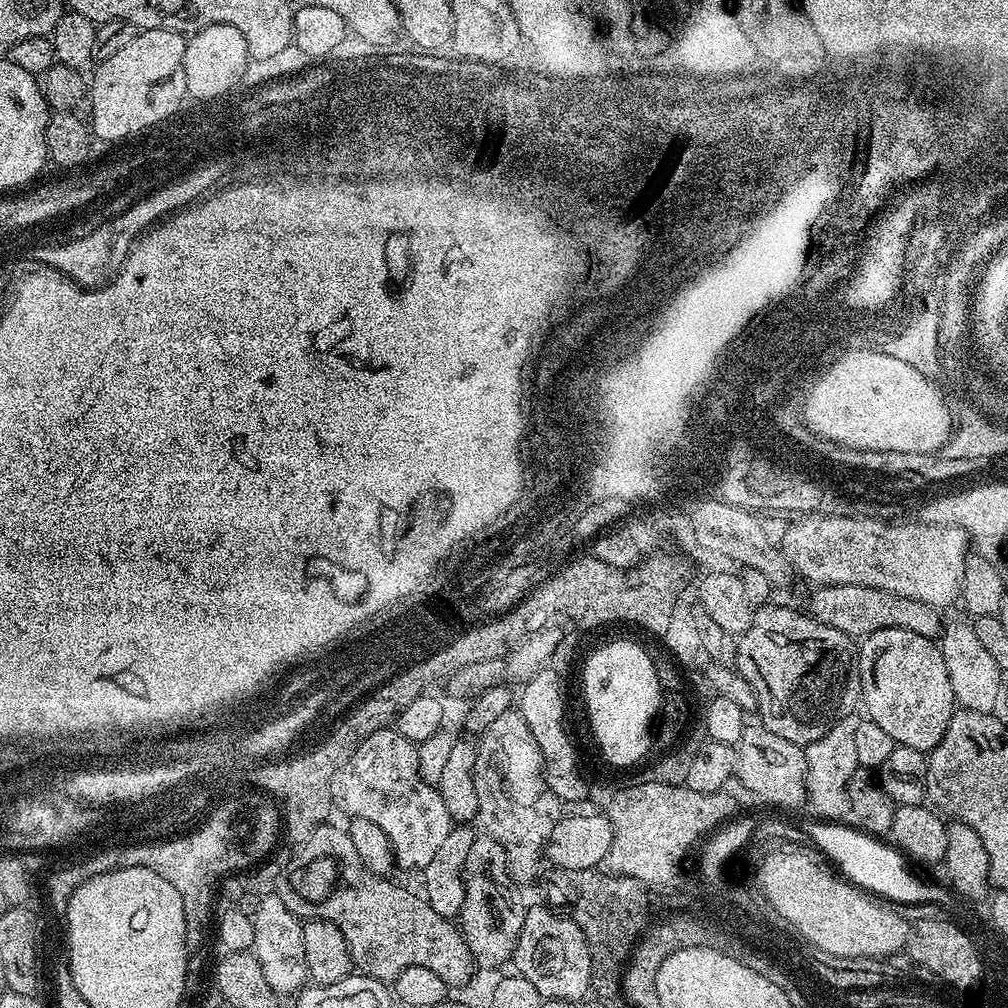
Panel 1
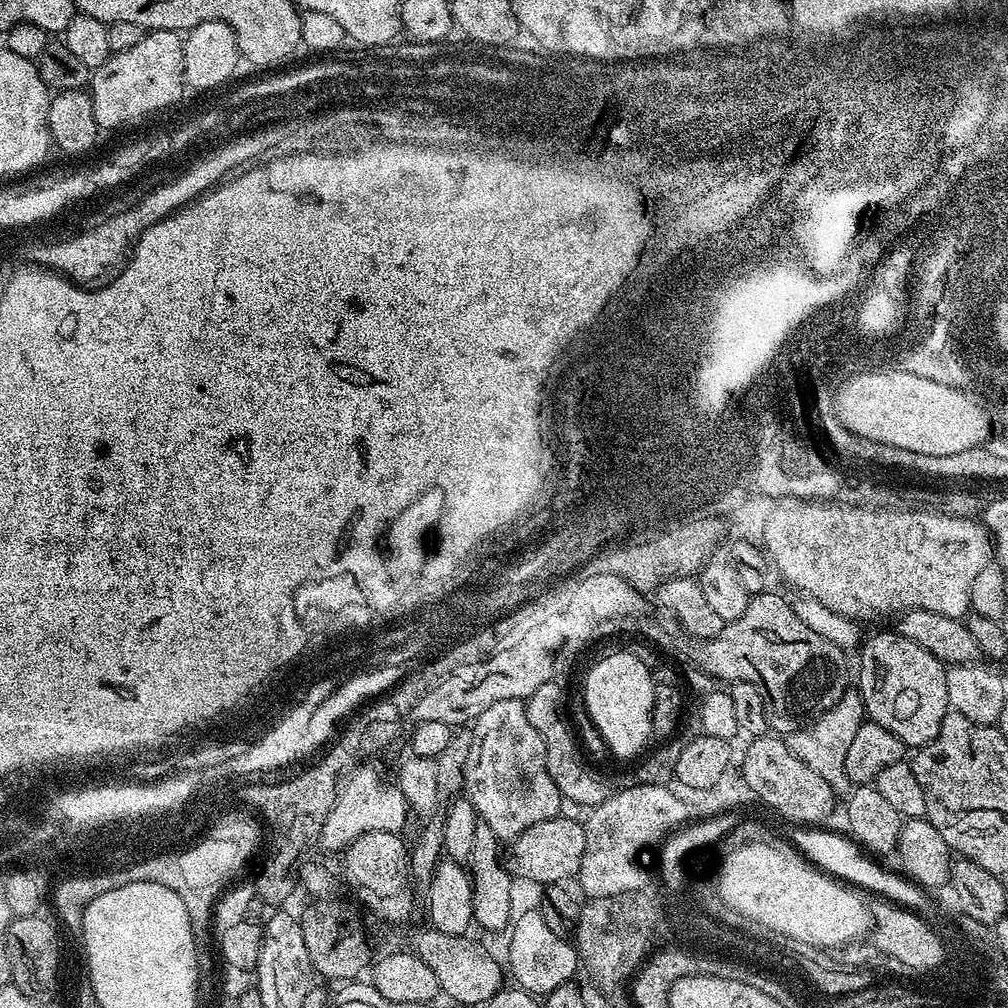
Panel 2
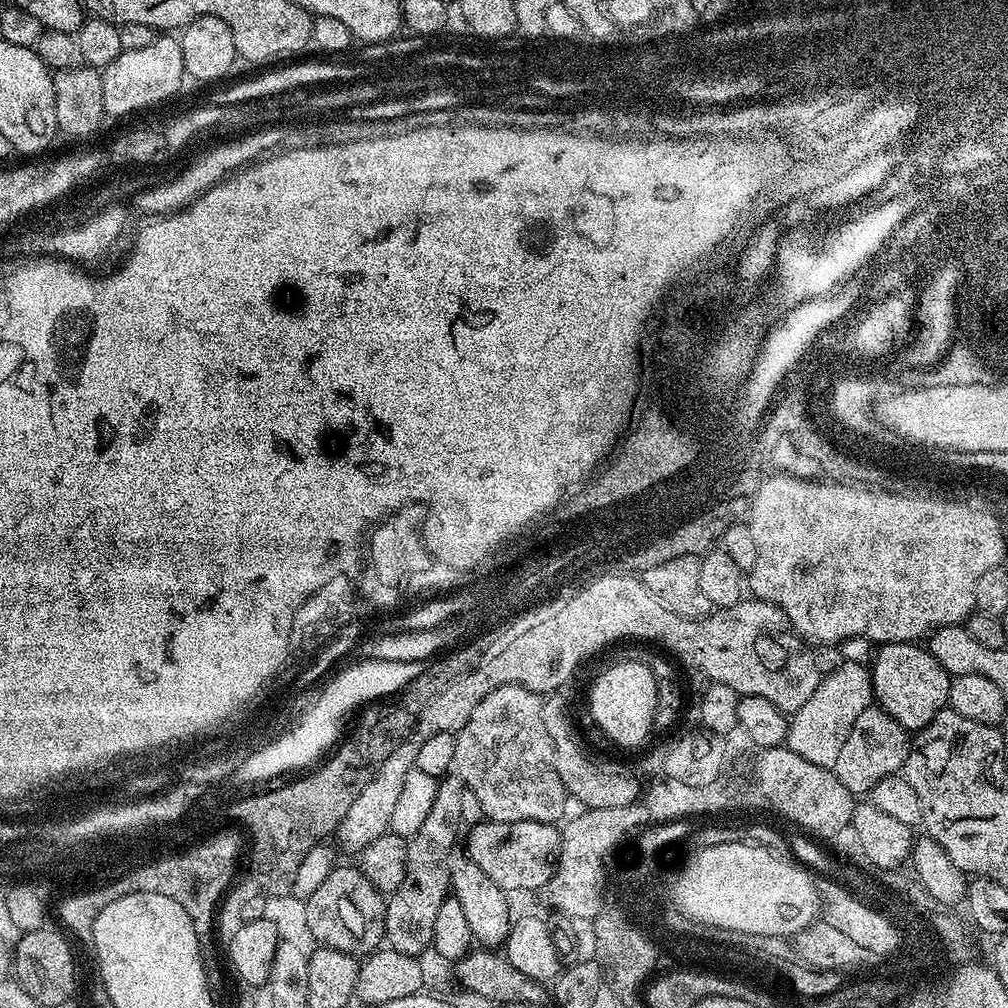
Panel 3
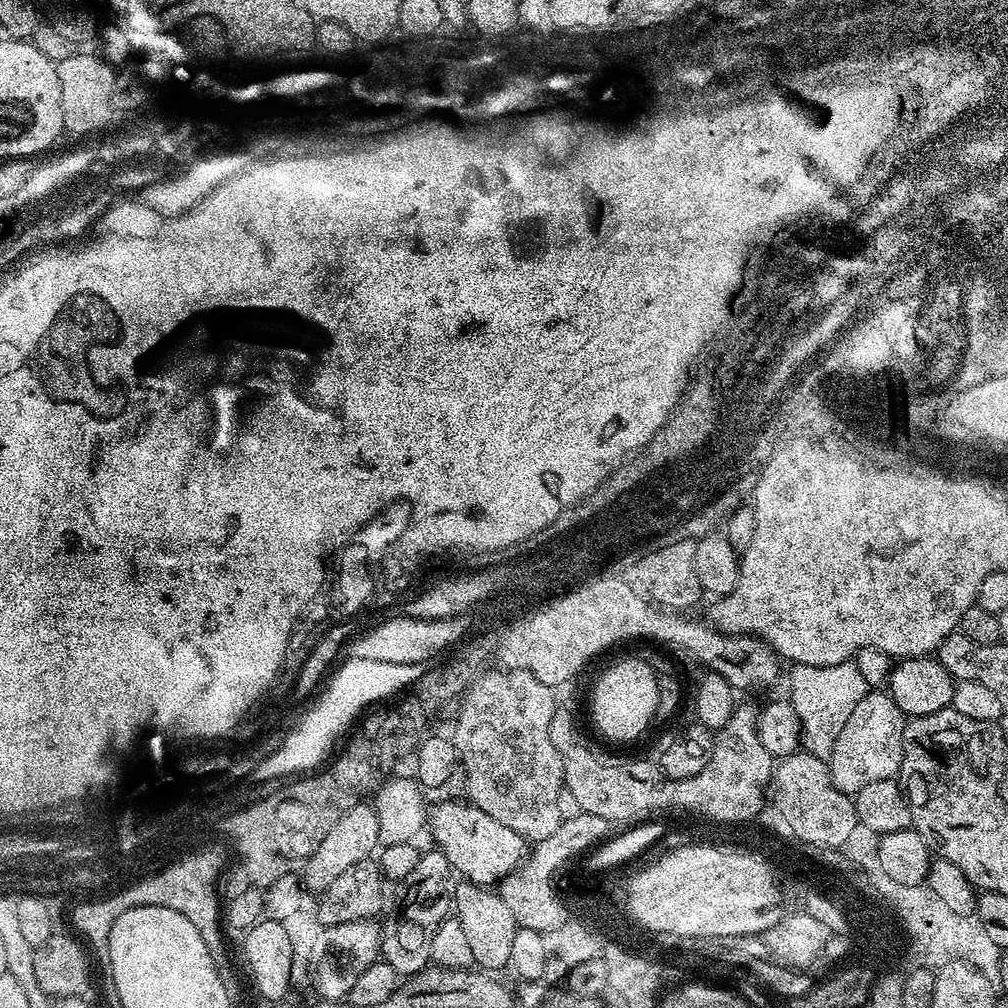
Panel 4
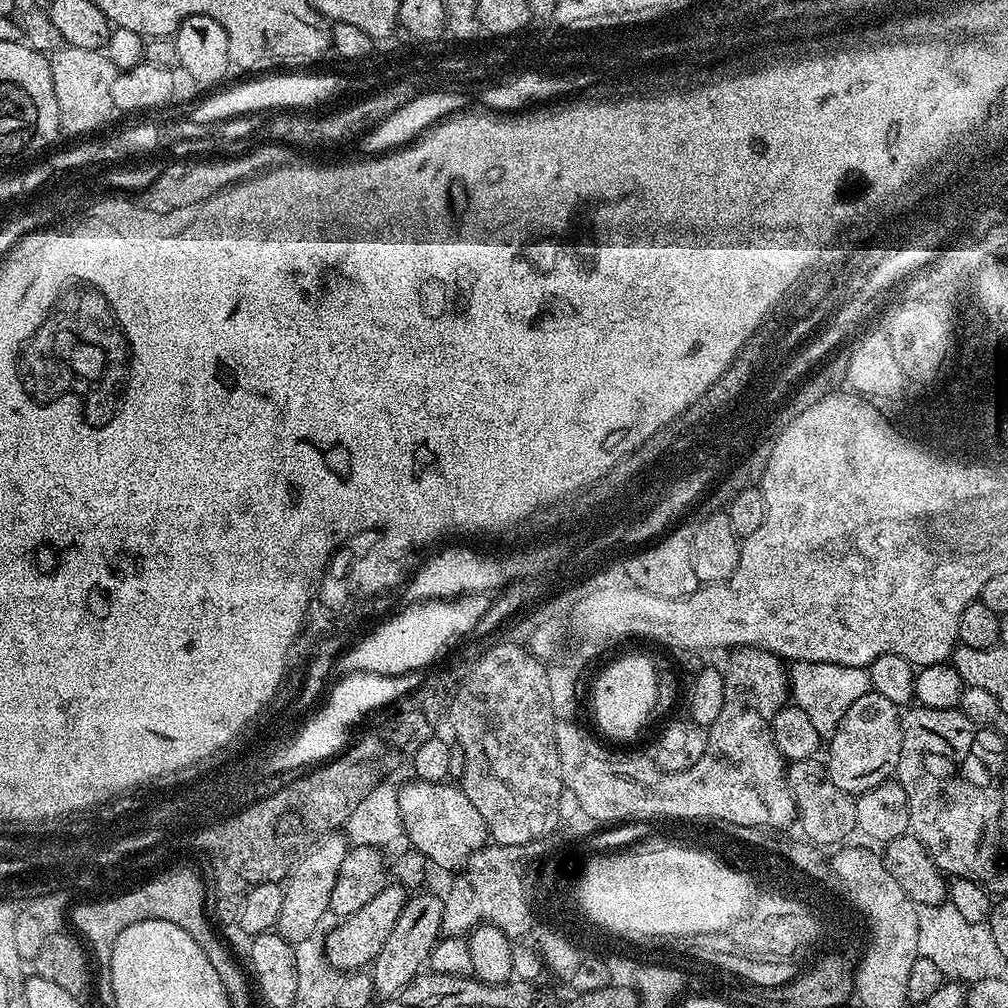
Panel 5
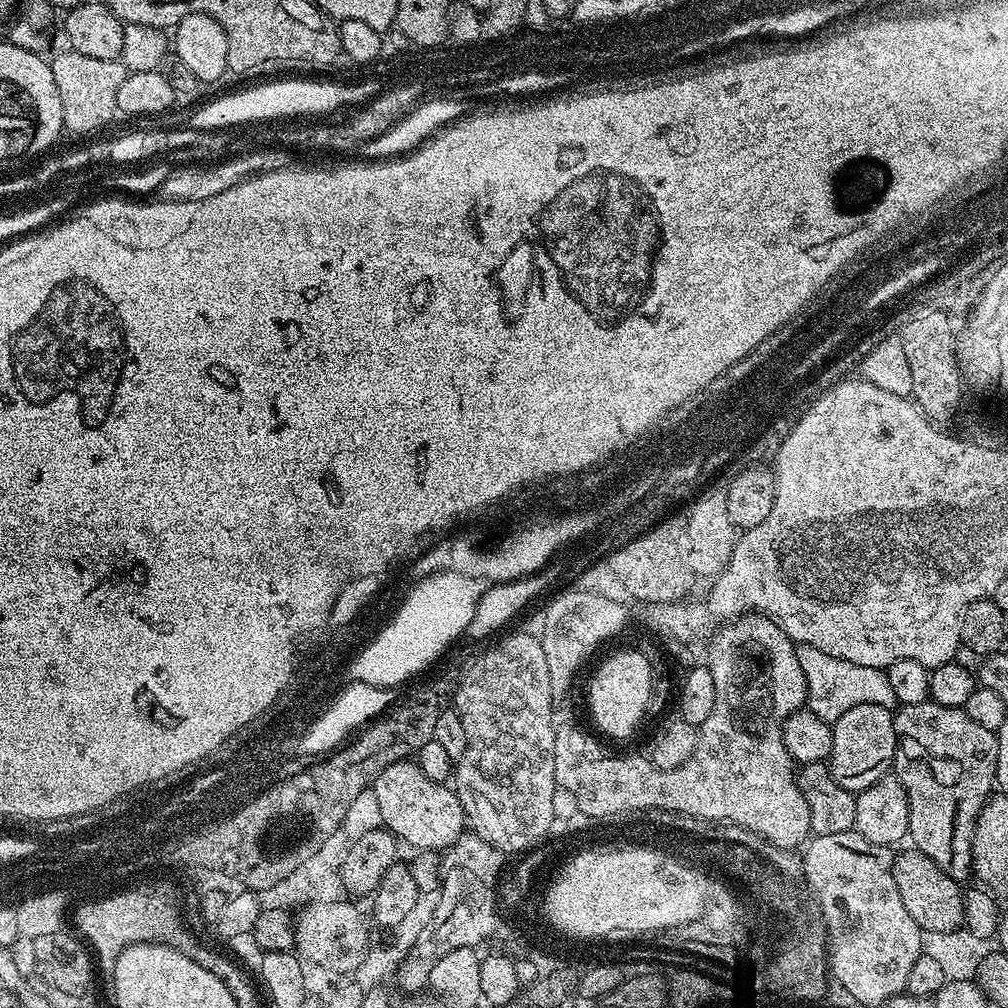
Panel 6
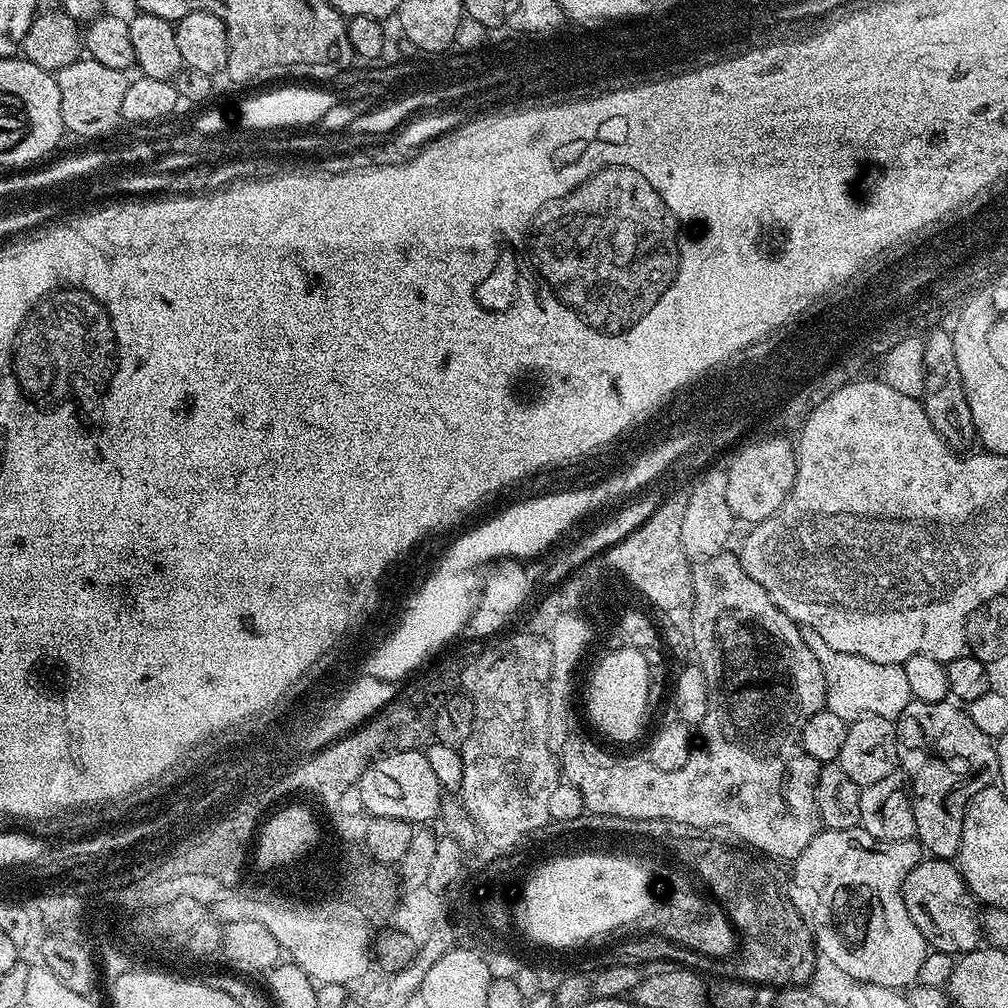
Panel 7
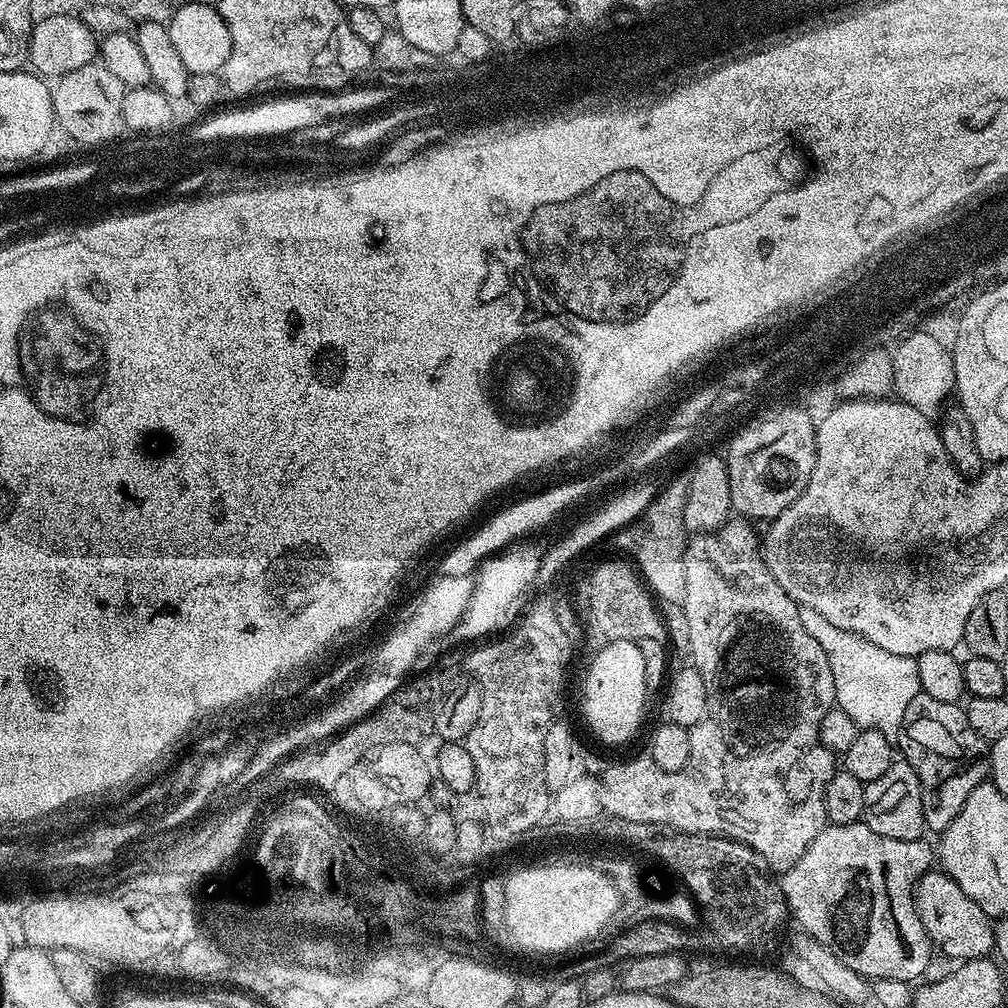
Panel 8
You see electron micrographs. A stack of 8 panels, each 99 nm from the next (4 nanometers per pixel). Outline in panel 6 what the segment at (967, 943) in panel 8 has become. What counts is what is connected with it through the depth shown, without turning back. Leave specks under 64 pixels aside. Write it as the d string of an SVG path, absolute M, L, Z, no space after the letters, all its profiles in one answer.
M909 850L895 857L892 861L892 873L894 882L898 886L898 898L910 918L925 933L930 931L954 931L964 923L964 892L961 881L955 880L946 870L938 866L926 854Z

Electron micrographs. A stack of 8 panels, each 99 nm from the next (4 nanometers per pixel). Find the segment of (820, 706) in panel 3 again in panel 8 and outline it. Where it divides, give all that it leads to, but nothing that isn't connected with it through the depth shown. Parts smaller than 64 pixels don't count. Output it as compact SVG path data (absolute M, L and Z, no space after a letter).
M801 608L800 617L802 626L806 626L806 634L810 634L810 638L826 650L826 658L830 658L836 707L846 710L846 714L850 714L861 729L899 733L906 706L910 706L921 691L916 660L911 656L890 654L890 650L882 650L882 646L874 646L874 642L866 642L866 638L858 634L826 622L826 618L814 614L814 610L809 608Z

